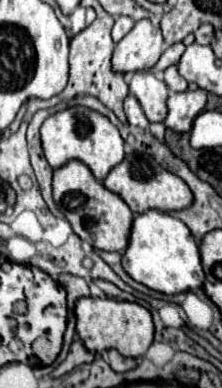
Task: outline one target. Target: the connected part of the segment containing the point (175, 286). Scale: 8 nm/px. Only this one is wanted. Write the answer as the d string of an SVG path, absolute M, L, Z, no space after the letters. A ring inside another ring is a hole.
M149 209L141 215L135 215L121 263L131 279L165 295L195 291L205 281L199 249L191 237L191 231L183 221L157 209Z

